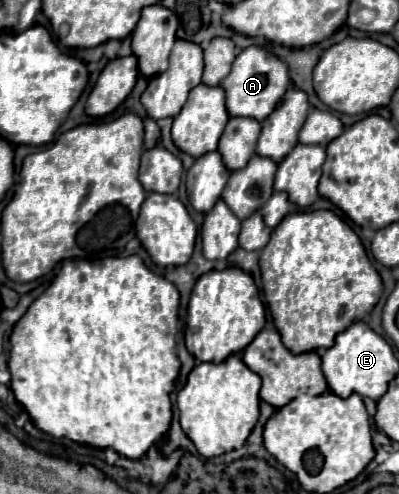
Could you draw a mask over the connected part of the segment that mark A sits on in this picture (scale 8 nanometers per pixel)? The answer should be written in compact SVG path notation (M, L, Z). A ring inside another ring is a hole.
M250 46L236 56L230 74L222 80L220 86L226 92L226 110L230 116L244 116L262 122L262 118L266 118L282 100L282 94L286 92L288 84L290 76L286 64L270 52L266 52L264 48Z

